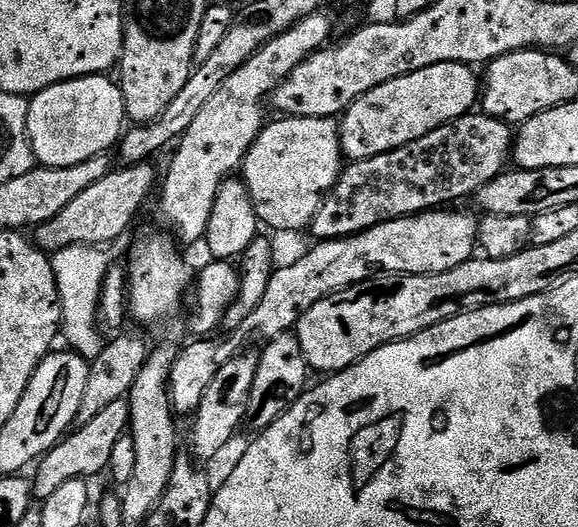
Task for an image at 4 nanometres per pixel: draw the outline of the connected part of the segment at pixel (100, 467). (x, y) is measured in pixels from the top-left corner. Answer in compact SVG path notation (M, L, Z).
M121 398L108 404L108 408L103 408L93 420L88 420L88 424L71 429L61 442L57 442L48 453L38 459L33 471L35 474L32 474L35 499L44 500L52 496L63 484L68 484L68 480L91 480L97 474L105 475L110 469L112 447L116 445L116 440L127 433L129 420L129 401Z

